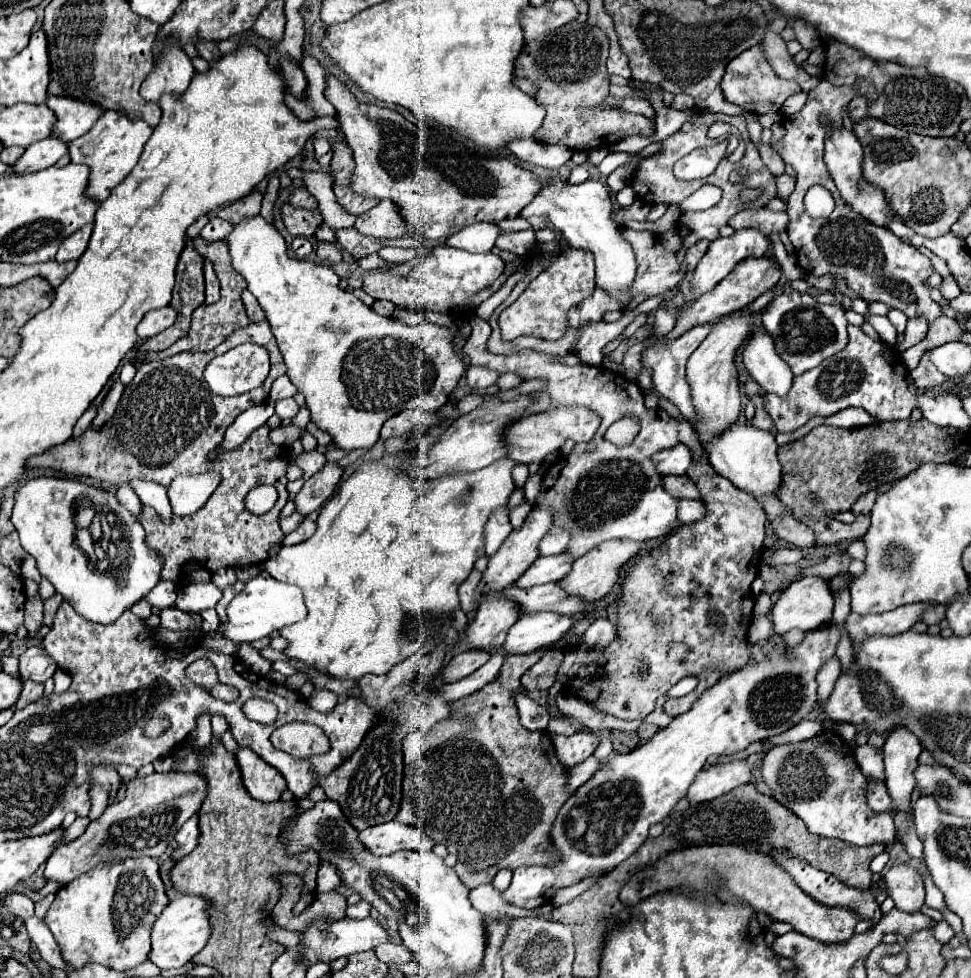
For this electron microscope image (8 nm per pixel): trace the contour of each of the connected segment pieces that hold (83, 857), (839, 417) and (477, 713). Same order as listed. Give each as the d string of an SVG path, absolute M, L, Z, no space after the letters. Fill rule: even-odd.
M154 772L146 778L130 780L120 802L110 804L98 820L90 822L78 840L62 844L58 850L54 850L46 862L46 880L70 884L74 878L94 868L98 862L162 856L168 844L174 840L176 830L180 830L180 826L198 812L202 794L206 794L206 782L202 782L202 778L198 778L194 772Z
M849 407L828 417L825 424L843 428L858 428L874 422L876 422L876 419L864 409Z
M546 648L526 656L506 656L500 676L486 684L476 694L452 702L450 718L440 720L428 732L412 732L404 738L404 780L402 788L406 798L400 802L396 822L410 824L422 830L436 844L446 844L450 854L458 856L454 866L466 888L480 884L492 884L494 876L502 868L516 870L526 864L552 868L558 862L554 848L550 846L550 830L558 810L568 800L566 792L566 766L562 766L554 754L552 740L546 732L530 732L518 720L518 708L514 696L522 692L520 678L534 666Z

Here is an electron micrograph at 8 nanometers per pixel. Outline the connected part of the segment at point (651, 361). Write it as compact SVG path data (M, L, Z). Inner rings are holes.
M714 322L710 324L704 324L704 326L694 326L692 330L688 330L686 334L682 334L680 338L676 340L664 340L664 342L656 342L652 344L650 348L646 348L644 352L644 358L642 358L642 366L648 366L652 368L652 380L654 380L654 390L668 398L670 402L674 402L682 416L690 422L690 424L696 424L696 414L694 414L694 406L692 406L692 398L690 398L690 386L686 382L686 362L690 358L690 354L702 344L702 340L710 334Z

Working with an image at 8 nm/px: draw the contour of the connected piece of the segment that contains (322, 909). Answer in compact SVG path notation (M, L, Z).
M338 890L332 892L324 892L324 894L316 894L314 902L296 916L296 928L294 930L302 930L306 928L306 924L310 920L314 920L316 916L328 916L328 918L344 918L346 916L346 906L344 906L344 896Z

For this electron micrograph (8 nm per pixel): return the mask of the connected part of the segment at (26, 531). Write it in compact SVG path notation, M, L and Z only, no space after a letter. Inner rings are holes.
M32 478L20 484L16 494L16 506L12 510L12 524L20 536L22 548L36 558L36 568L42 574L42 578L50 580L54 590L64 596L66 602L72 604L72 608L86 620L96 624L112 624L116 622L130 606L134 606L138 600L142 600L158 582L160 572L164 568L164 558L150 550L144 542L144 528L142 524L126 510L122 508L115 493L101 488L88 486L76 480L62 480L62 478ZM93 498L96 505L105 506L118 514L118 520L126 526L128 532L128 570L124 574L124 580L114 580L108 574L96 572L96 568L90 564L86 554L74 544L74 510L70 508L70 500L84 500Z

